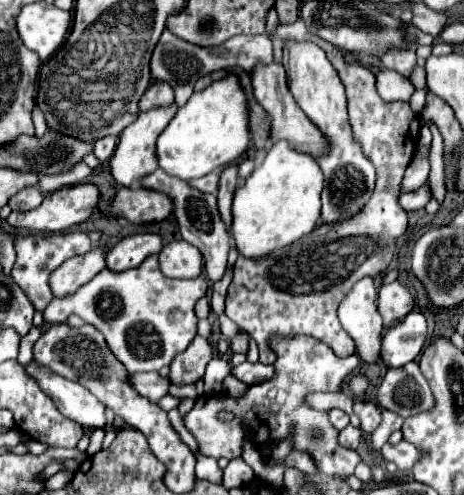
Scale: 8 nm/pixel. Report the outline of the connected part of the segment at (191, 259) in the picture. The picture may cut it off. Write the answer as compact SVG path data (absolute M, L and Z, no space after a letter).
M173 241L159 253L159 267L171 279L195 279L201 275L201 253L187 241Z

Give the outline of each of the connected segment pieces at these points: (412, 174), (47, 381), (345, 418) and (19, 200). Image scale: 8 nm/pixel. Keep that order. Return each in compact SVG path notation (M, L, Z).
M423 147L423 149L417 153L415 163L413 163L411 167L407 167L405 179L403 179L403 185L401 185L401 193L411 193L411 191L415 191L417 187L421 187L421 183L427 181L427 177L429 177L427 153L429 153L429 147Z
M35 359L25 365L25 371L31 379L35 379L41 391L45 391L55 401L57 409L65 417L77 421L83 427L105 427L105 405L101 405L101 401L91 391L81 387L81 383L49 371Z
M331 409L329 411L329 421L331 421L331 425L335 429L341 431L345 425L349 425L349 415L345 411L341 411L341 409Z
M23 187L17 195L13 195L13 199L9 199L9 207L13 211L31 211L39 207L41 201L43 201L43 195L39 193L37 187Z

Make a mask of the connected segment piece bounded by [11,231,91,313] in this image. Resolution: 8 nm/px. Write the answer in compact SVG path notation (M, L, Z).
M51 233L51 235L17 235L15 239L15 251L17 251L17 261L11 271L11 279L25 291L27 299L33 303L35 311L43 311L47 303L53 299L51 287L49 287L49 275L53 269L57 269L63 261L75 255L83 255L91 249L91 241L87 233Z

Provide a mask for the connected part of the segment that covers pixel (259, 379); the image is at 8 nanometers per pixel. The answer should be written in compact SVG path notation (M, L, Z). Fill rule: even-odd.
M247 361L233 367L233 375L247 385L255 385L255 383L263 383L263 381L271 379L273 371L275 371L273 365L263 365L263 363L253 365L253 363L247 363Z

